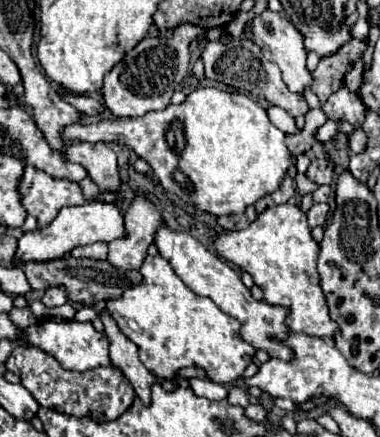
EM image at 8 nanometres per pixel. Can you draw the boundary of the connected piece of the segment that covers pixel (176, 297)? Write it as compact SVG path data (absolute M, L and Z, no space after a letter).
M161 255L149 257L141 265L143 283L131 287L121 299L107 301L111 317L119 329L139 347L143 365L159 375L173 379L177 369L201 367L207 379L231 383L243 377L245 367L253 361L255 349L239 335L239 321L225 315L209 297L193 293Z

